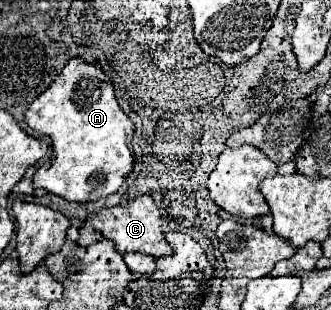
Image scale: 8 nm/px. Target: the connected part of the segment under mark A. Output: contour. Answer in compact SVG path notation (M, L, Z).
M71 58L53 84L31 102L25 112L25 122L33 130L49 136L53 148L33 176L37 188L83 204L117 192L133 170L133 154L129 148L133 122L117 104L111 80L95 64Z

